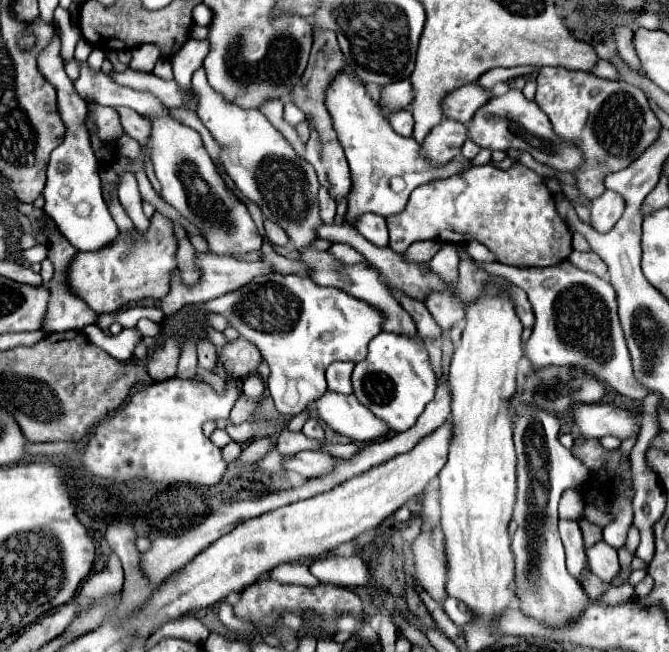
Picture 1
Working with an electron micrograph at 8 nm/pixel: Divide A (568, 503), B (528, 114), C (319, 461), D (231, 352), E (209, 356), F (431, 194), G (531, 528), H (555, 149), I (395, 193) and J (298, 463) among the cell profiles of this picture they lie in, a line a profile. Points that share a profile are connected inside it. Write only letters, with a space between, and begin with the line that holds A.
A
B H
C J
D
E
F
G
I

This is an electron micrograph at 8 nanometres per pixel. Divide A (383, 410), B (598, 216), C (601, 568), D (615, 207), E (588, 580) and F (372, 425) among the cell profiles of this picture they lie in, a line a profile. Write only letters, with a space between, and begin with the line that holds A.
A
B D
C
E
F

